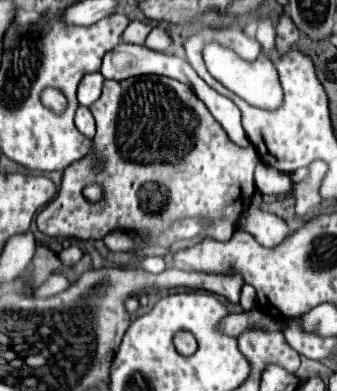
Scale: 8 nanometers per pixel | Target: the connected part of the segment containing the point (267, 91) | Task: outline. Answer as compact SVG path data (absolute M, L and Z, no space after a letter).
M207 42L203 48L203 58L205 58L209 74L215 80L219 80L225 88L235 92L243 100L247 100L249 104L259 106L259 108L277 108L281 104L281 96L283 96L281 84L277 80L275 68L273 68L273 64L269 64L267 56L259 56L255 62L244 62L230 49L223 48L221 44Z

